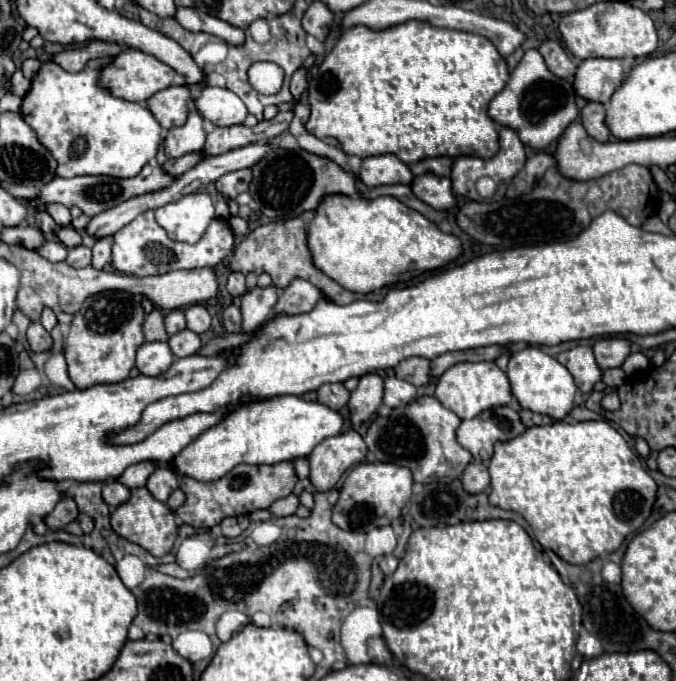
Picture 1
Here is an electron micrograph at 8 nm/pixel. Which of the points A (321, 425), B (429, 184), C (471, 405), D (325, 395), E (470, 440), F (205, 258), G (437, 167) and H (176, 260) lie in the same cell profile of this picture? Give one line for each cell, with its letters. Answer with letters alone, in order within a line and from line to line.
A
B
C
D
E
F H
G

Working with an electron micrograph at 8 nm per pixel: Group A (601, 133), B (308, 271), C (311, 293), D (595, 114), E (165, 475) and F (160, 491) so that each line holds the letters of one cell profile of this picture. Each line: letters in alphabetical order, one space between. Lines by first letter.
A D
B
C
E F

